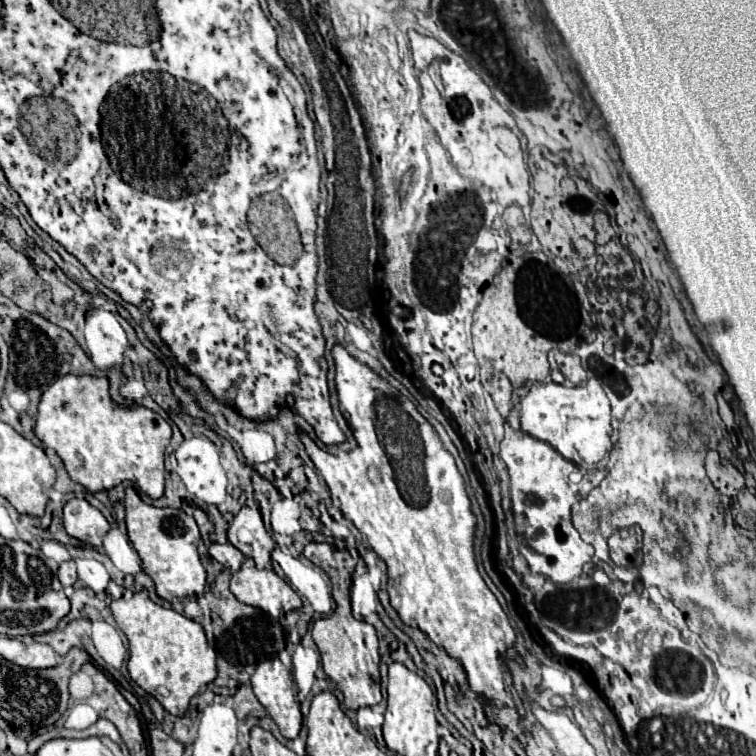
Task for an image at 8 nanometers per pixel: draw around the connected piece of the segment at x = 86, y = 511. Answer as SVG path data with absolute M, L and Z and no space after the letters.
M70 499L64 505L62 523L70 537L90 547L102 547L102 539L110 531L106 517L86 499Z

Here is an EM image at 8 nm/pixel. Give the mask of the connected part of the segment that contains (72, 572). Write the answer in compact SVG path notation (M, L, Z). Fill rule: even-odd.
M70 559L70 561L60 563L60 569L58 569L58 579L60 579L60 583L62 583L64 587L72 587L72 585L76 583L78 575L76 575L76 563L74 563L72 559Z

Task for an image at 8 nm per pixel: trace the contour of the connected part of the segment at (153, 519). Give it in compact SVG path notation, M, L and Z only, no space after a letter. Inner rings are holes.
M126 487L124 505L130 543L142 559L144 573L152 577L158 597L172 601L202 593L206 585L206 571L198 557L200 531L194 517L182 509L152 507L138 497L134 487Z

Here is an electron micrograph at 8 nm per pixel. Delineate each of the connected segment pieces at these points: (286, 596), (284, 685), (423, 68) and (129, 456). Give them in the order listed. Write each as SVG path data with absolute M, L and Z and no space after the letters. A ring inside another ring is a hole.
M246 559L242 567L232 573L230 591L240 603L258 607L271 617L282 617L302 607L302 599L284 579L272 569L256 569L252 559Z
M278 659L262 661L252 675L254 695L286 739L296 739L302 728L302 713L292 687L292 671Z
M408 31L412 57L422 85L422 113L434 127L440 143L452 157L454 167L470 179L488 185L502 205L524 207L530 203L530 173L522 153L522 133L514 117L494 99L480 75L438 39ZM506 129L516 133L516 141L506 141Z
M66 375L56 379L42 395L36 437L62 459L72 481L90 493L132 481L150 499L164 495L164 451L172 437L170 423L146 407L124 409L112 403L106 377Z

